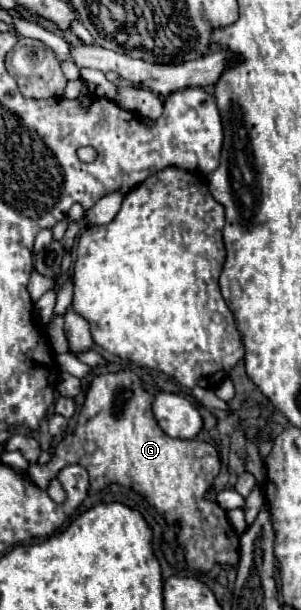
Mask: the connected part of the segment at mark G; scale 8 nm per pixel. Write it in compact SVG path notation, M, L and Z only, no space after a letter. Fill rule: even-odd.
M133 371L97 375L85 393L85 401L101 401L101 409L99 409L99 405L83 405L81 407L75 431L63 437L63 441L55 447L51 461L45 463L43 467L35 467L35 465L29 467L29 477L35 481L35 485L45 489L49 479L55 477L65 465L77 463L77 465L87 469L93 489L99 491L109 483L119 483L119 485L131 487L137 493L145 495L145 499L167 521L179 521L181 523L179 543L185 549L187 563L191 565L191 569L209 571L215 563L237 565L239 563L239 535L235 533L233 527L229 531L231 523L229 523L227 515L213 515L213 511L215 511L213 503L203 499L205 493L209 491L209 487L213 485L213 479L219 475L219 469L221 469L217 449L213 445L201 443L197 439L181 441L181 439L171 439L169 435L165 435L163 429L159 427L159 423L155 423L155 415L151 415L153 395L149 395L143 381Z

